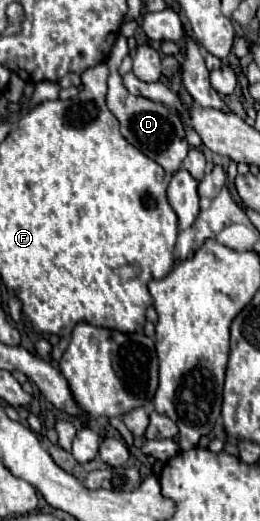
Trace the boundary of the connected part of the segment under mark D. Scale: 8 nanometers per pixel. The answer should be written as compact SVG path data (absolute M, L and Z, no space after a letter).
M121 33L113 45L113 51L107 59L107 67L109 67L109 93L107 93L107 107L109 111L117 117L119 125L121 125L121 133L123 137L137 147L143 155L147 155L149 159L153 159L155 163L159 163L167 173L175 173L181 167L181 161L187 157L189 153L189 145L185 139L185 129L181 123L181 117L177 113L173 113L169 107L161 105L161 103L153 103L145 97L135 97L131 95L123 83L121 83L121 75L117 73L119 63L123 61L123 57L127 55L127 37Z

